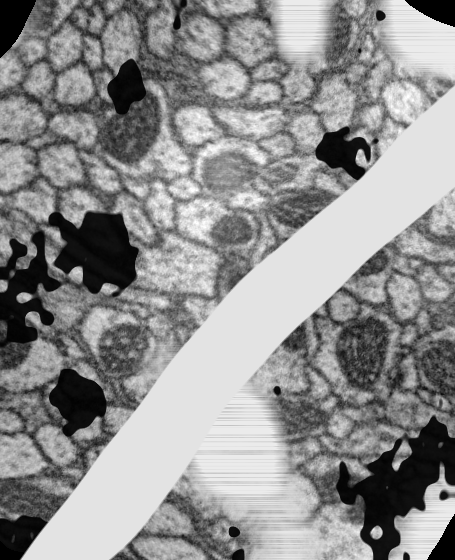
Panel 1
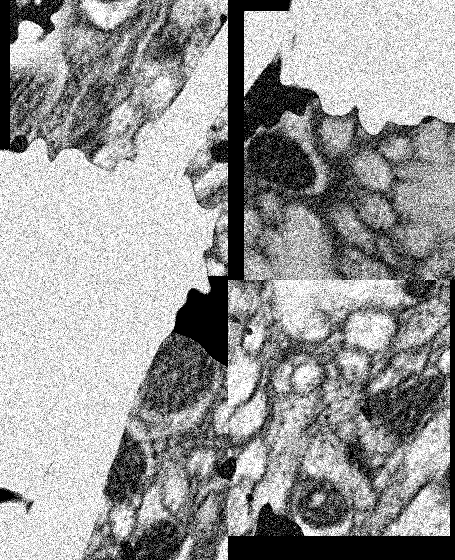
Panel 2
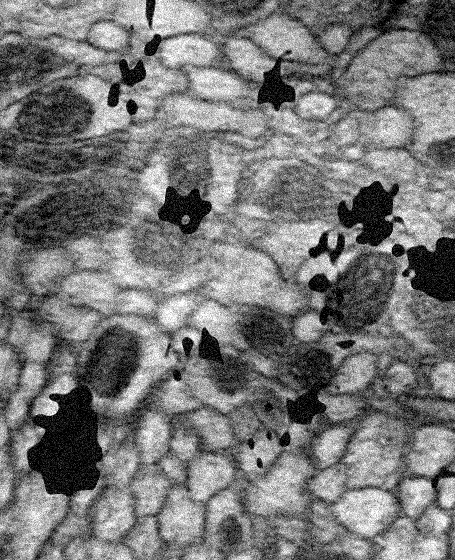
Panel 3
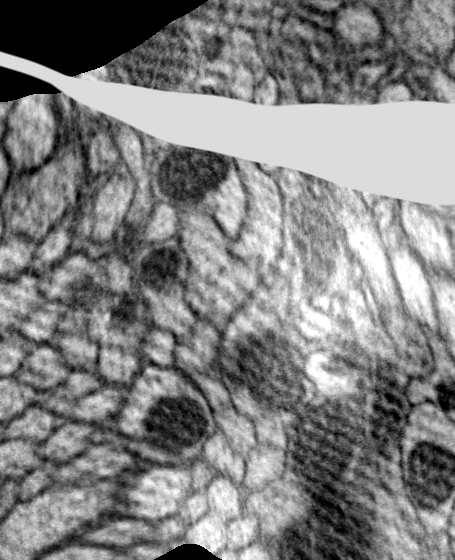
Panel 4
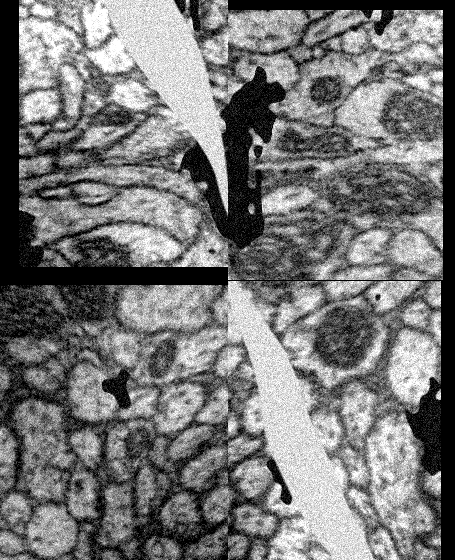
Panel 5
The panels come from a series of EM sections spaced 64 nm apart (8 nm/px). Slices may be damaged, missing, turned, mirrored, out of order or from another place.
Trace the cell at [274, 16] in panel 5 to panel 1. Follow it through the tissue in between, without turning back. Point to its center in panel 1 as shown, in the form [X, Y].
[4, 456]

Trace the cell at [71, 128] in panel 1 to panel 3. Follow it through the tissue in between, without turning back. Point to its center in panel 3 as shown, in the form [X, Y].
[74, 325]

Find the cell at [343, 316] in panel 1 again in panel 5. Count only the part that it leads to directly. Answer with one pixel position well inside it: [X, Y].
[124, 349]

